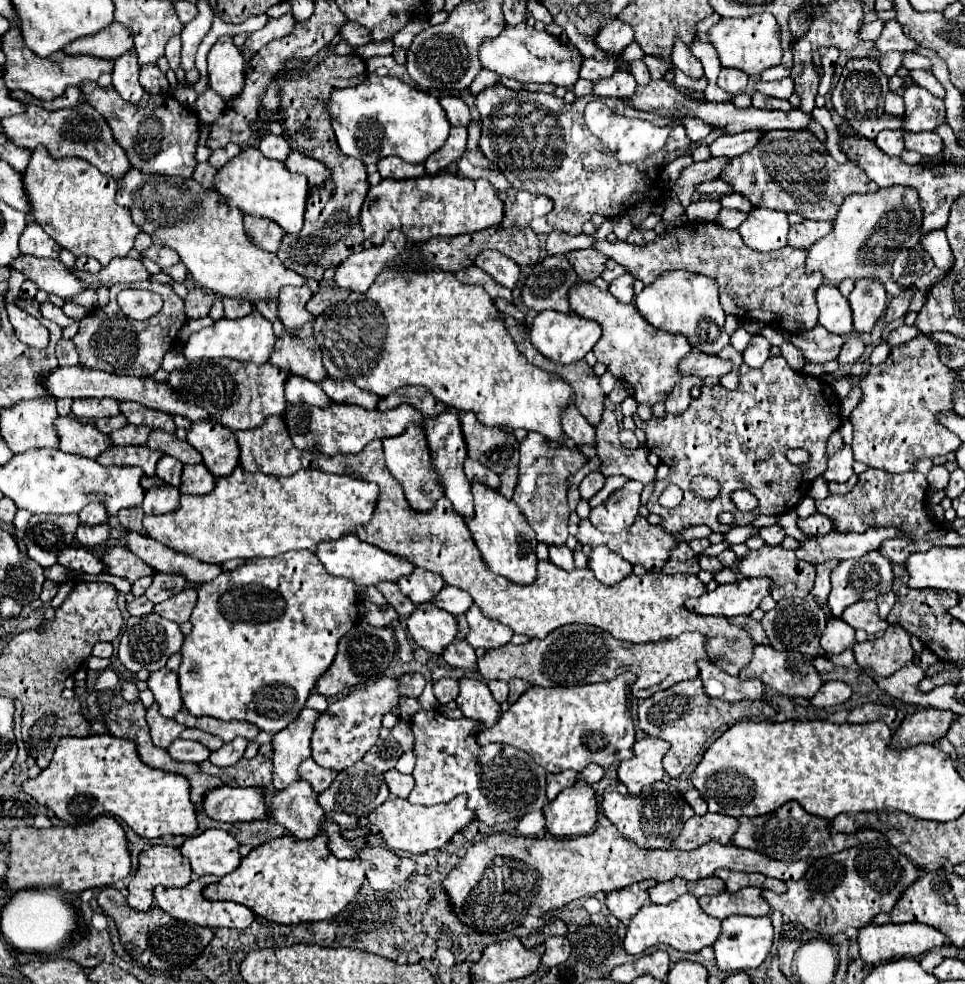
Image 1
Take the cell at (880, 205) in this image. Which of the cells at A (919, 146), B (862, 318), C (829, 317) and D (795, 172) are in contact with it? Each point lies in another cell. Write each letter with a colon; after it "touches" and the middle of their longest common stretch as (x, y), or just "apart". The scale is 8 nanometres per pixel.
A: apart
B: touches (877, 279)
C: touches (830, 283)
D: touches (853, 193)

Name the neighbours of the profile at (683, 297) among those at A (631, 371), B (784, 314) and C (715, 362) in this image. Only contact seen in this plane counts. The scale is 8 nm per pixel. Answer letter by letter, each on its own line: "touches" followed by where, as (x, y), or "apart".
A: touches (660, 327)
B: touches (698, 274)
C: touches (704, 351)

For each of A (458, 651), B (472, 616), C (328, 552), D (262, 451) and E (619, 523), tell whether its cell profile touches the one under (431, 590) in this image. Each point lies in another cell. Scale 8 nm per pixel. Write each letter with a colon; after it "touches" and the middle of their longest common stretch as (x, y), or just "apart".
A: apart
B: apart
C: touches (407, 575)
D: touches (434, 572)
E: apart

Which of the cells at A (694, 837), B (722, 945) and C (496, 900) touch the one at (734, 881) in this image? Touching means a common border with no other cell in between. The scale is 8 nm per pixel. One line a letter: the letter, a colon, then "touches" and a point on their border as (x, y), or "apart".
A: apart
B: apart
C: touches (729, 869)

